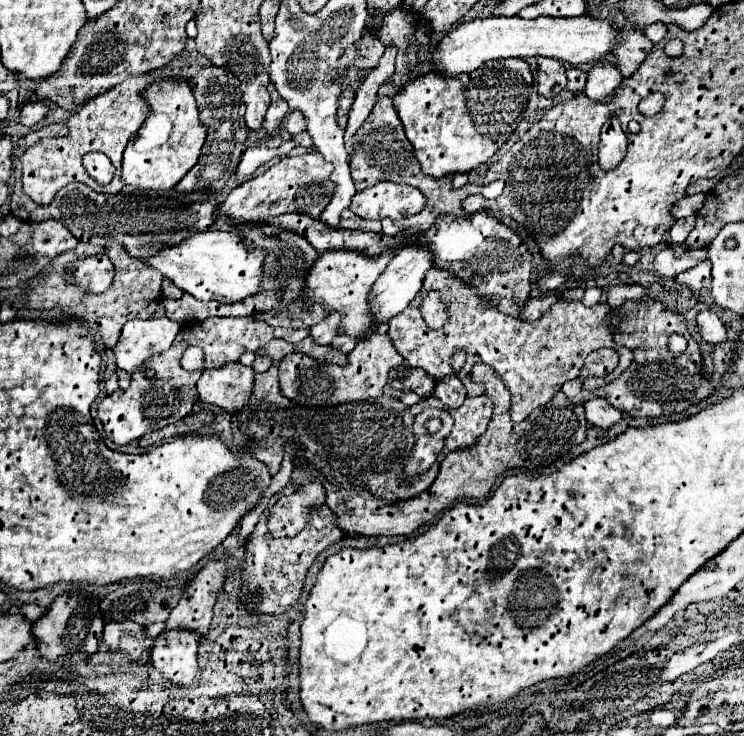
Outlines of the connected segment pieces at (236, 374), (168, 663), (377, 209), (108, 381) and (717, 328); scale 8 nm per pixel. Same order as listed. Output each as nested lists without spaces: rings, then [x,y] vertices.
[[[233,362],[217,370],[203,370],[197,382],[197,392],[203,402],[215,404],[233,414],[241,410],[241,406],[245,406],[245,402],[249,400],[253,378],[253,368]]]
[[[163,630],[153,642],[151,662],[163,674],[163,678],[171,680],[177,686],[189,686],[197,674],[197,642],[199,636],[191,630]]]
[[[383,181],[357,192],[351,200],[350,210],[369,220],[401,220],[417,214],[425,202],[425,196],[417,188]]]
[[[107,350],[107,352],[109,352],[109,364],[107,364],[107,370],[105,370],[105,390],[107,390],[107,394],[111,394],[111,392],[115,392],[119,386],[117,386],[117,374],[115,374],[117,366],[115,366],[113,352],[111,352],[111,350]]]
[[[699,312],[697,314],[697,326],[699,326],[699,332],[701,332],[701,338],[715,346],[715,344],[721,344],[727,340],[725,336],[725,326],[721,322],[721,318],[715,314],[715,312]]]

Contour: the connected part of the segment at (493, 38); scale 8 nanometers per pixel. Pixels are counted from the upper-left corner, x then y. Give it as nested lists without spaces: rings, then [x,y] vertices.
[[[491,16],[491,18],[477,18],[471,22],[459,24],[451,34],[441,38],[437,50],[431,52],[431,62],[435,72],[445,76],[455,76],[461,72],[473,72],[487,60],[499,58],[527,58],[527,56],[547,56],[561,62],[569,62],[573,66],[585,62],[603,60],[609,50],[617,44],[617,32],[613,22],[603,18],[579,16],[579,18],[535,18],[525,20],[519,16],[505,18],[505,16]]]

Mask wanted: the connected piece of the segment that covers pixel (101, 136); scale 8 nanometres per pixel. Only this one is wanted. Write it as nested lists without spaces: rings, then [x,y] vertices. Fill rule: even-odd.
[[[169,68],[153,70],[153,72],[143,74],[143,76],[129,76],[125,82],[121,82],[113,90],[85,102],[79,108],[79,112],[75,112],[67,120],[69,134],[65,138],[41,138],[37,144],[29,146],[21,156],[25,194],[33,202],[47,206],[55,198],[55,192],[59,192],[69,182],[85,182],[95,192],[105,192],[105,194],[121,192],[121,188],[123,188],[123,180],[121,180],[121,156],[123,156],[123,150],[125,150],[129,138],[141,128],[141,124],[145,122],[145,116],[149,112],[147,102],[141,98],[141,90],[145,90],[145,86],[149,82],[155,82],[155,80],[161,80],[161,78],[173,78],[173,76],[175,76],[175,72],[169,70]],[[87,152],[103,152],[103,154],[107,154],[111,158],[113,166],[117,168],[117,174],[115,174],[111,184],[107,184],[107,186],[97,184],[85,172],[85,168],[81,164],[81,158]]]

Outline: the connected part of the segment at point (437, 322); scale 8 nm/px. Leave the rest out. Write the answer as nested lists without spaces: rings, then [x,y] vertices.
[[[427,292],[423,296],[423,304],[421,304],[421,314],[425,318],[425,322],[431,326],[431,328],[441,328],[445,318],[447,316],[447,310],[445,306],[441,306],[441,300],[435,296],[437,292]]]

